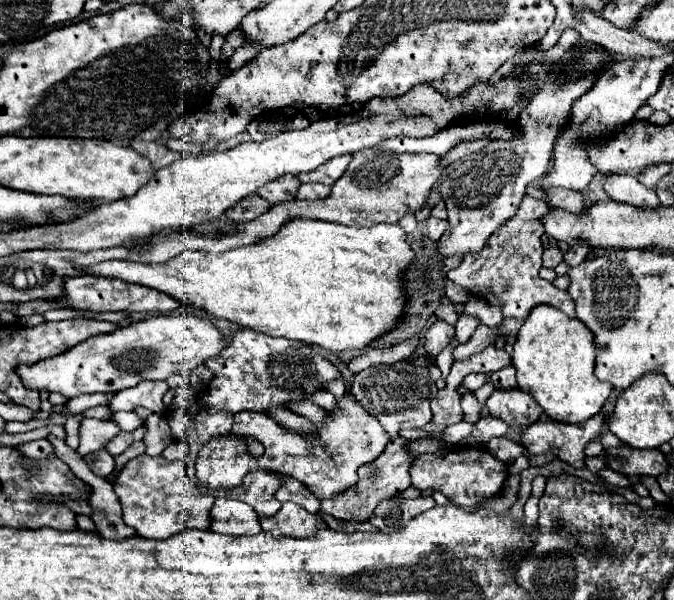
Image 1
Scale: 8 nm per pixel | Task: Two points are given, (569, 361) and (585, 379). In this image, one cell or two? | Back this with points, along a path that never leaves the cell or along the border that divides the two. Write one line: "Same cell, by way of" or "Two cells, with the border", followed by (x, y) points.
Same cell, by way of (578, 367)

